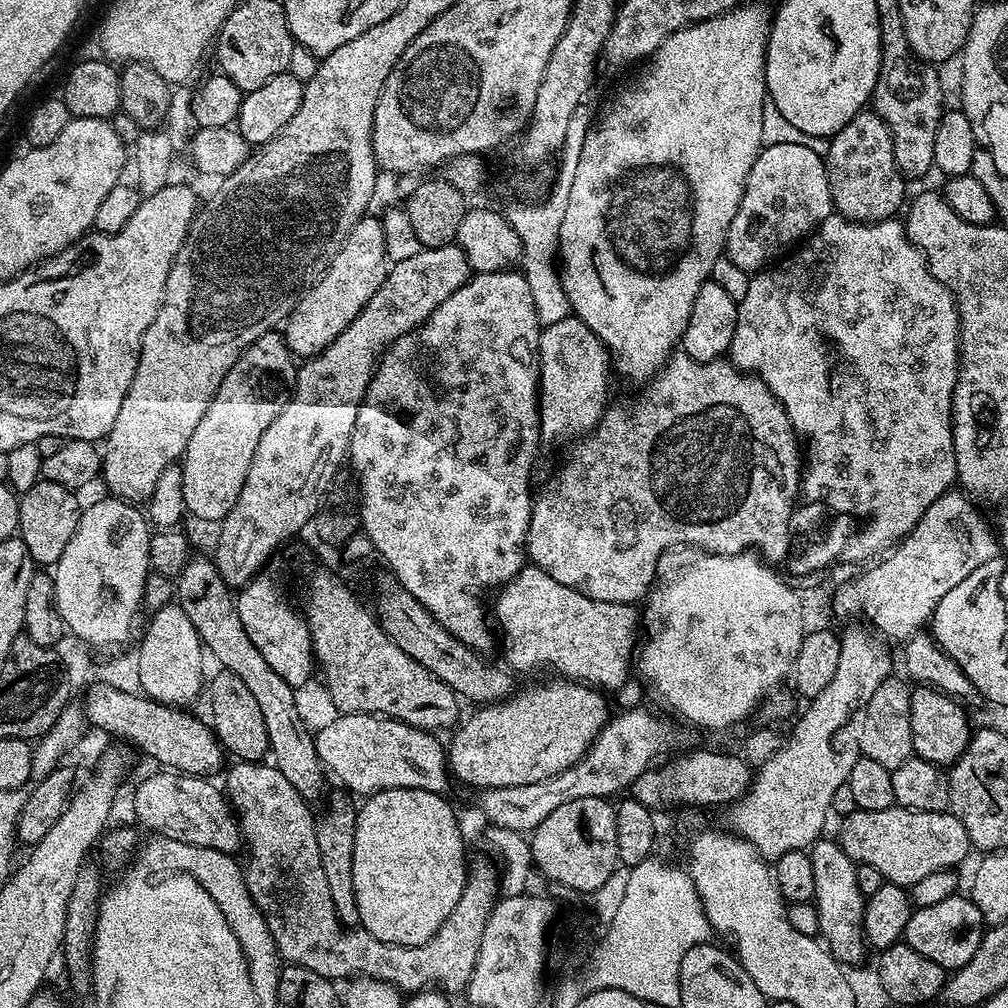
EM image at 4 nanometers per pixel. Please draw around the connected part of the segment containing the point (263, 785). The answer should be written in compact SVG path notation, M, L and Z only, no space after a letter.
M241 760L233 763L233 768L229 770L228 777L222 783L223 791L226 793L239 821L240 821L240 835L242 837L243 847L248 848L248 864L243 865L243 873L246 886L249 887L249 892L253 896L254 902L258 906L258 910L265 916L266 922L269 924L270 934L273 935L274 942L277 943L277 950L283 956L283 959L288 964L297 964L306 970L314 970L314 974L322 974L327 980L333 982L347 981L353 974L359 974L361 977L370 980L381 980L387 984L392 984L395 988L400 989L404 994L415 994L425 990L440 989L449 990L448 988L463 989L467 985L468 979L472 977L474 966L478 962L478 954L482 946L482 934L486 930L486 924L492 913L492 907L496 905L498 893L496 893L496 876L492 873L492 868L488 864L471 865L470 871L466 876L466 883L464 885L464 893L462 898L458 898L458 902L454 906L454 910L450 910L450 914L446 918L446 922L442 922L442 926L426 941L419 946L398 946L390 942L382 942L378 938L374 938L369 932L364 931L363 928L357 926L354 928L345 928L341 924L338 914L334 910L334 902L330 898L330 885L326 883L326 874L322 871L322 854L318 854L318 838L316 837L316 826L318 823L317 817L312 817L309 801L305 800L302 794L298 794L298 790L294 790L294 786L290 786L290 782L282 774L282 770L278 770L275 763L272 762L257 762L255 760Z

